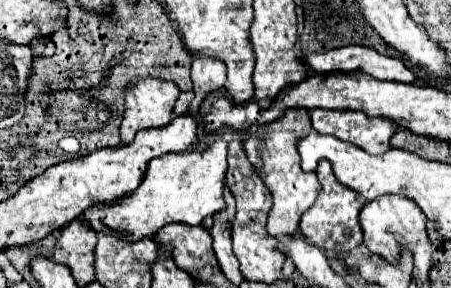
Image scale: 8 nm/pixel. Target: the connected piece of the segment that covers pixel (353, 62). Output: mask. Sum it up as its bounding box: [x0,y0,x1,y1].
[303,46,417,84]

